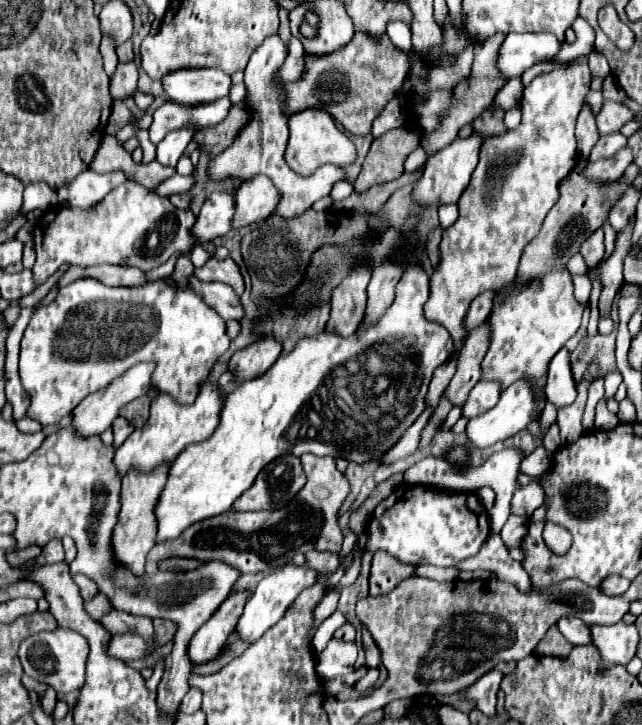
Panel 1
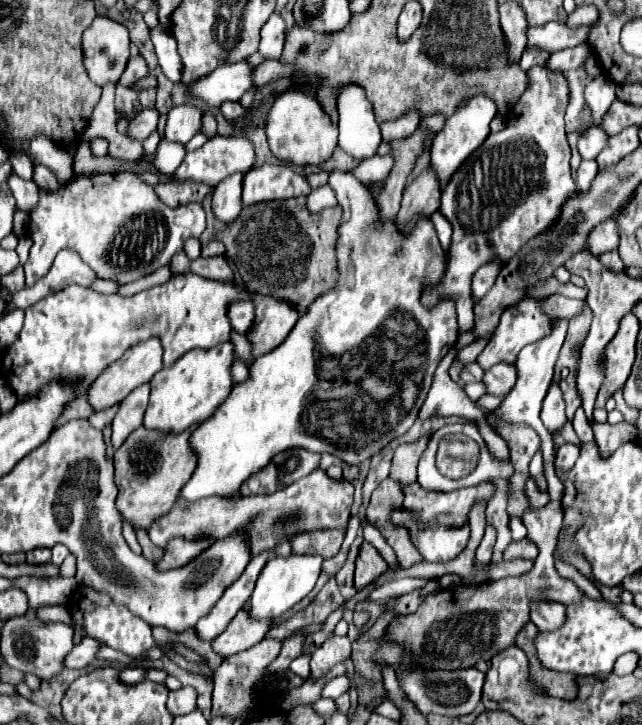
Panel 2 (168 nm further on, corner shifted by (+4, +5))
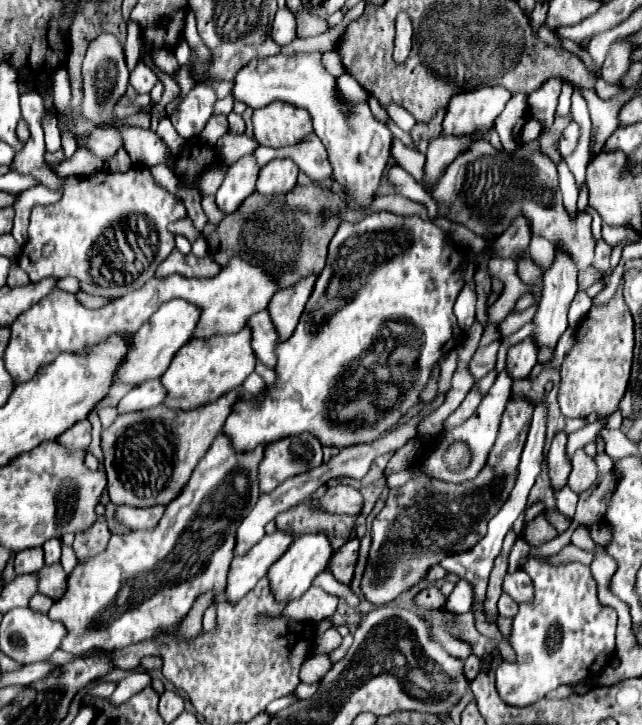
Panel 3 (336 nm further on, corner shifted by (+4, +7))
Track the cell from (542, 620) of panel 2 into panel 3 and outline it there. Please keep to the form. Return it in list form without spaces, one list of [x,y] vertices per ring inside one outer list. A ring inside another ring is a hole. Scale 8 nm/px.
[[[518,570],[514,574],[506,574],[502,588],[518,604],[530,604],[532,602],[532,580],[524,570]]]

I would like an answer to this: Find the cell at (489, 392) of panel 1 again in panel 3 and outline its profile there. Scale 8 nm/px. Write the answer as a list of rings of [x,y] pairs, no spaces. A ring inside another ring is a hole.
[[[522,340],[518,344],[514,344],[508,350],[506,356],[506,372],[514,378],[526,378],[530,374],[530,370],[534,368],[534,364],[538,362],[538,348],[532,340]]]

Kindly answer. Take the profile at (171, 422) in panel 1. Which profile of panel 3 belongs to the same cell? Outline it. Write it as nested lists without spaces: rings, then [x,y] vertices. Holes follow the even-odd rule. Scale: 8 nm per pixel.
[[[244,328],[238,334],[212,336],[208,340],[190,340],[186,342],[170,362],[170,368],[160,376],[162,386],[166,388],[164,406],[174,410],[194,410],[198,406],[210,404],[220,396],[242,386],[248,374],[254,372],[256,356],[250,346],[250,330]]]

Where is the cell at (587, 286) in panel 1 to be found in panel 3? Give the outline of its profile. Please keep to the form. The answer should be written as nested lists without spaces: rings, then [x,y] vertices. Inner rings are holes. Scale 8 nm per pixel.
[[[536,238],[530,242],[528,246],[528,254],[532,254],[532,260],[536,260],[536,264],[540,264],[540,268],[548,268],[548,264],[554,260],[554,248],[548,240]]]

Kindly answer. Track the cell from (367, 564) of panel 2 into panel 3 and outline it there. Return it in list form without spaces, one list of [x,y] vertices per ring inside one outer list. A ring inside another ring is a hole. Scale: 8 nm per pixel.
[[[354,538],[332,556],[332,574],[336,580],[340,580],[346,586],[352,582],[354,576],[354,568],[358,562],[358,548],[360,548],[360,540]]]

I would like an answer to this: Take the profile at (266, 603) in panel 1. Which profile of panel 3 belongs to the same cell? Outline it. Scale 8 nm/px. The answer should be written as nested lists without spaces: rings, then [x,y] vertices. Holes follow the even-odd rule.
[[[304,534],[296,538],[290,548],[270,566],[268,570],[268,580],[270,580],[270,590],[278,602],[292,602],[298,600],[314,582],[314,578],[324,572],[328,560],[332,556],[330,542],[326,534]]]

